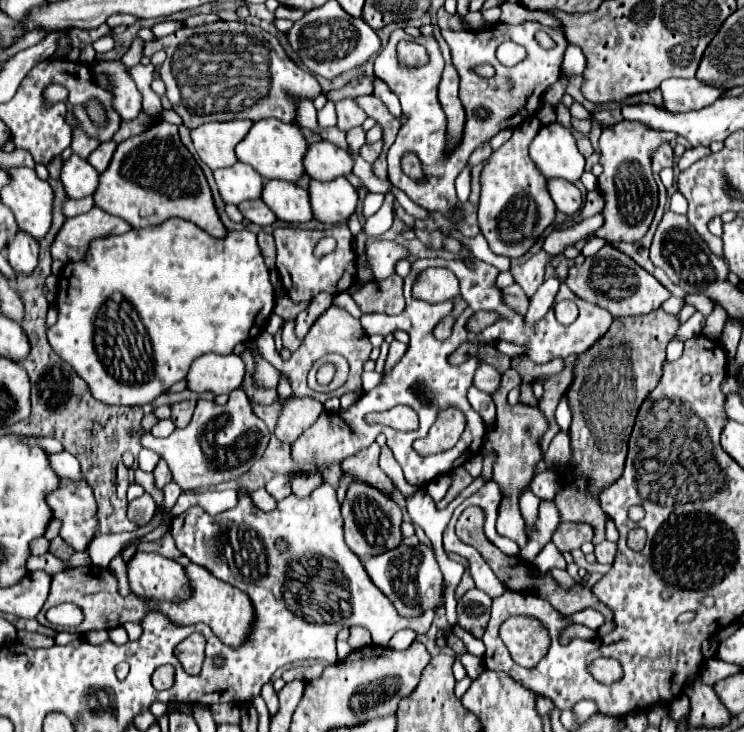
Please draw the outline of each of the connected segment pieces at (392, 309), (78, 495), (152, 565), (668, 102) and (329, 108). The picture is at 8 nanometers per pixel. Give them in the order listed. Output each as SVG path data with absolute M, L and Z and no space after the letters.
M392 274L386 280L370 280L364 284L354 282L346 292L363 314L398 314L404 308L402 278L398 274Z
M60 480L60 488L46 496L52 514L62 520L60 536L78 552L88 548L98 520L96 520L96 500L92 488L86 480Z
M136 552L128 564L132 592L146 600L184 600L190 596L184 566L152 552Z
M668 78L662 82L662 94L668 112L690 112L714 104L724 94L724 88L704 84L698 78Z
M326 102L326 106L318 112L318 122L322 126L334 126L336 124L336 112L334 112L334 102Z

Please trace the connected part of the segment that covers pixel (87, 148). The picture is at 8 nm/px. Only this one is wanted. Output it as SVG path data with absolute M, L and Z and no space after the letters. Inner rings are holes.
M68 116L68 124L72 126L72 148L73 153L79 155L81 158L87 159L88 156L100 146L98 140L90 138L82 128L80 128L80 122L74 118L74 116Z

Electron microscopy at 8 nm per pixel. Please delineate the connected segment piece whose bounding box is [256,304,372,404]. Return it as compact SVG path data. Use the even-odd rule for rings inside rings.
M332 304L324 314L320 314L320 318L312 324L312 328L310 328L306 336L304 336L302 346L300 346L296 352L292 352L292 356L290 356L288 360L282 360L282 358L280 358L280 354L275 350L275 340L268 332L263 331L256 340L260 356L274 366L276 370L280 370L280 372L290 380L290 386L292 386L292 390L294 390L294 396L312 396L312 398L316 398L316 400L322 402L322 404L330 398L328 394L314 392L314 390L310 390L310 388L306 386L306 376L308 376L308 370L312 368L312 364L314 364L320 356L330 354L330 352L348 356L348 364L350 364L348 382L342 386L342 390L332 392L332 394L340 398L340 396L346 394L346 392L360 392L360 390L362 390L360 374L362 374L364 362L370 358L372 344L370 344L366 332L362 330L362 326L360 326L360 320L352 318L344 308L338 308L338 306Z

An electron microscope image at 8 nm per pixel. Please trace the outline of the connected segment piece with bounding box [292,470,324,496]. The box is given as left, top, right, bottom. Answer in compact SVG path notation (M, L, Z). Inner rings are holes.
M318 470L318 472L312 472L308 478L294 478L292 480L292 492L296 496L308 496L316 488L316 484L322 484L322 482L324 480L322 480L320 470Z

